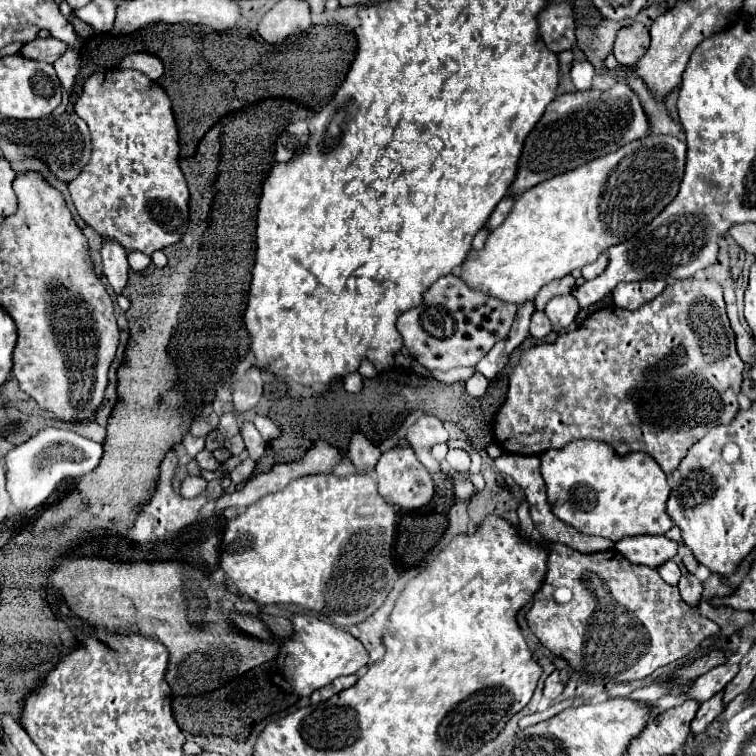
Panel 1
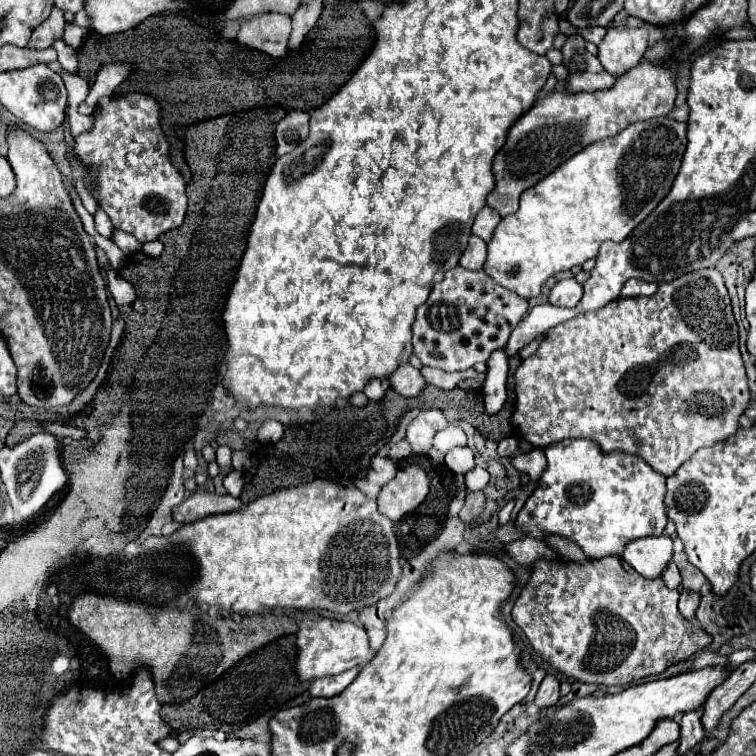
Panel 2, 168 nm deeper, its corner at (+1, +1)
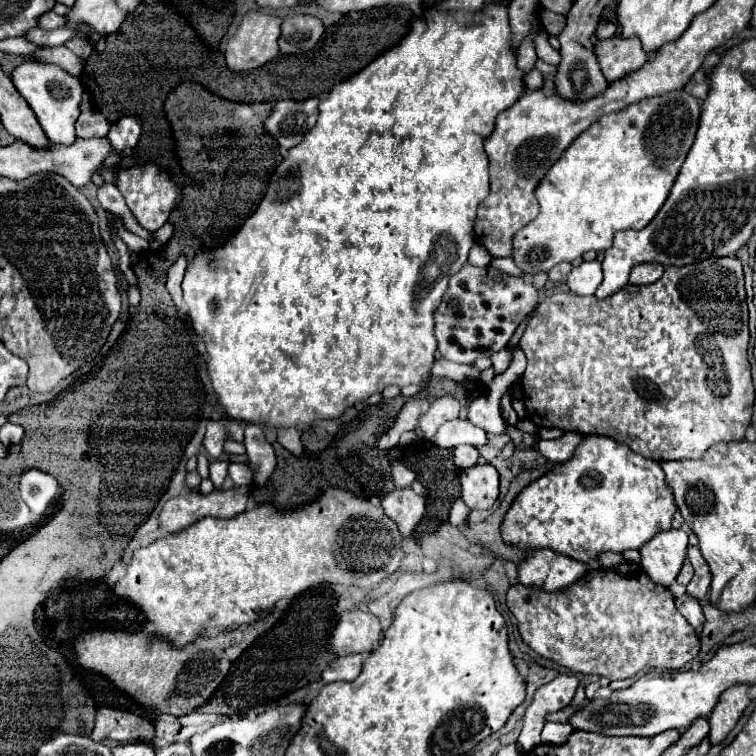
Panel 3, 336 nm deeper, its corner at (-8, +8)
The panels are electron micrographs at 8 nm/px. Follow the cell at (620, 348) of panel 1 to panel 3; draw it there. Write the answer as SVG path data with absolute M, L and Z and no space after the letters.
M729 255L729 257L705 259L685 267L667 267L663 277L653 285L625 285L609 299L597 299L593 295L581 297L573 293L555 293L547 297L533 313L533 319L529 321L519 341L519 347L527 357L527 369L521 377L527 417L537 427L557 427L563 431L575 431L583 435L611 437L623 445L629 445L635 453L655 459L659 463L675 461L675 459L699 459L713 443L741 441L745 437L745 429L751 423L751 409L755 401L751 369L747 361L749 327L747 327L747 303L745 303L747 295L743 283L745 279L743 279L741 261L735 255Z

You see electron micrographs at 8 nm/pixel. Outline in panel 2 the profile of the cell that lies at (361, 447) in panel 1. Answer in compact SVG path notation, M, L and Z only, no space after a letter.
M374 456L370 460L370 466L368 466L368 474L366 474L366 480L372 482L372 484L378 484L378 486L384 486L386 482L390 482L396 474L396 468L392 466L392 462L388 458L382 458L382 456Z

